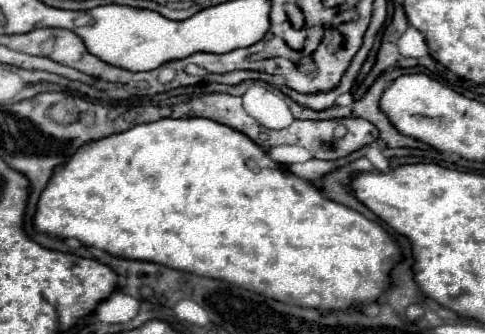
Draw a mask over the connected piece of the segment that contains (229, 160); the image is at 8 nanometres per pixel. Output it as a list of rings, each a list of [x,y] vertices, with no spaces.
[[[163,118],[151,124],[137,124],[127,132],[105,136],[103,140],[91,140],[91,144],[83,144],[83,148],[79,148],[79,152],[75,152],[75,156],[71,156],[67,164],[59,164],[59,168],[55,168],[55,172],[51,174],[51,180],[47,182],[47,188],[41,192],[37,202],[33,228],[35,232],[45,232],[59,238],[77,238],[85,246],[95,246],[127,260],[155,262],[175,270],[225,280],[233,286],[247,288],[285,304],[317,310],[349,310],[355,302],[375,302],[389,288],[389,272],[401,258],[397,242],[383,230],[381,224],[367,220],[363,214],[325,198],[321,190],[311,186],[307,180],[291,174],[285,166],[273,162],[265,150],[247,140],[247,136],[243,136],[241,132],[227,128],[225,124],[215,124],[215,120],[203,118]]]

